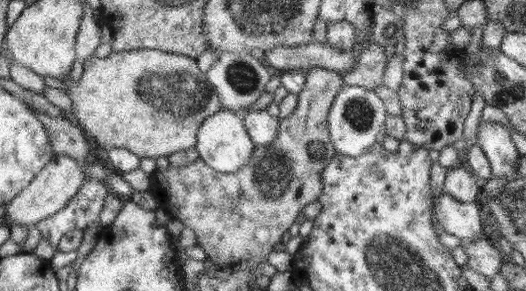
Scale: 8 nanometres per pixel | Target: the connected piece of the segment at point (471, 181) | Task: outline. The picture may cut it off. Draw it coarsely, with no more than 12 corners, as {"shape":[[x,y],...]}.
{"shape":[[461,163],[448,169],[444,191],[477,202],[480,179]]}

